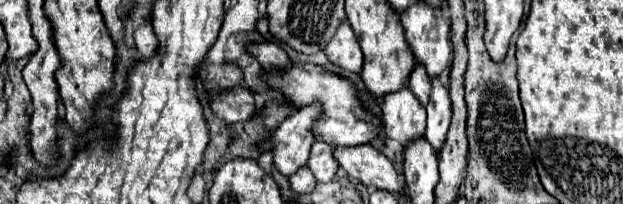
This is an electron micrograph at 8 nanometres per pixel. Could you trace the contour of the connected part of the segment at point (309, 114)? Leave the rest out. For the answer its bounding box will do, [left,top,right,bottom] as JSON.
[274,104,320,176]

